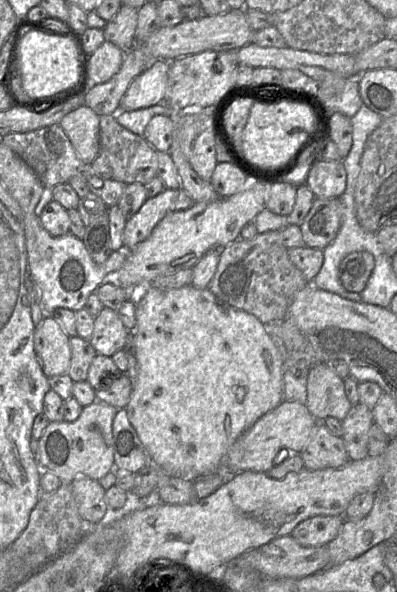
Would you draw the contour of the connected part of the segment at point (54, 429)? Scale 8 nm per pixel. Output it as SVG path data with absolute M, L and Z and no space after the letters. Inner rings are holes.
M95 400L88 406L82 408L81 414L73 422L65 420L50 422L44 429L42 436L38 439L39 461L42 471L49 471L55 474L61 484L71 484L79 475L85 475L94 480L100 480L114 468L112 423L117 412L115 407Z

